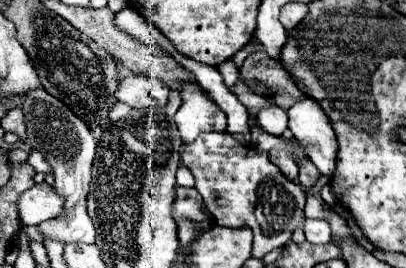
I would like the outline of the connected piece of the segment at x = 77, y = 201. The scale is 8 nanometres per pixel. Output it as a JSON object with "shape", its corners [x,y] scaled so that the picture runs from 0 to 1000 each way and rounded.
{"shape":[[[89,328],[59,358],[59,433],[64,433],[64,515],[59,537],[74,560],[94,560],[108,597],[123,612],[133,649],[133,716],[153,731],[158,784],[148,806],[99,828],[94,858],[108,888],[143,903],[207,903],[232,910],[232,836],[212,791],[212,731],[222,709],[222,634],[236,567],[236,522],[217,470],[143,366],[123,358],[108,328]]]}

